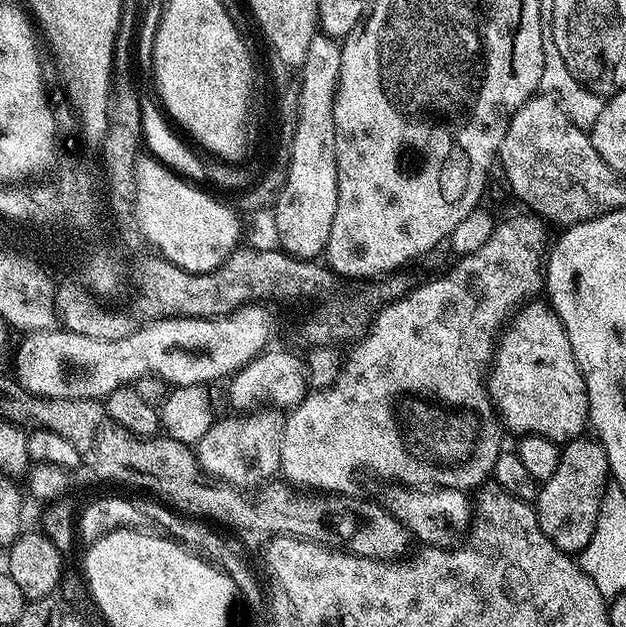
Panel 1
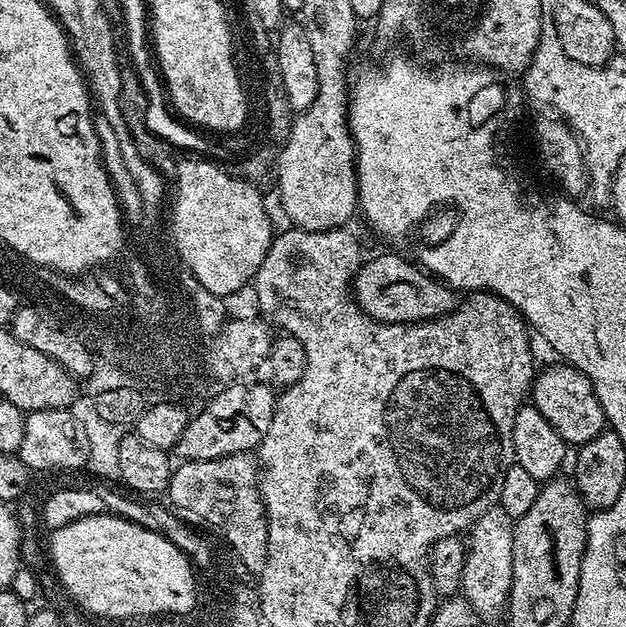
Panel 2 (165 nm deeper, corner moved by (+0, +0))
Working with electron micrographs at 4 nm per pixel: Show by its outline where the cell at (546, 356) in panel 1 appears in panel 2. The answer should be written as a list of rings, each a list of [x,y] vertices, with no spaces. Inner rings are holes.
[[[555,363],[535,377],[530,389],[531,403],[535,404],[538,410],[542,410],[542,416],[554,426],[554,430],[558,430],[565,444],[579,446],[590,442],[590,438],[594,438],[606,428],[604,411],[596,397],[594,386],[590,378],[586,378],[586,374],[582,374],[572,365]]]

